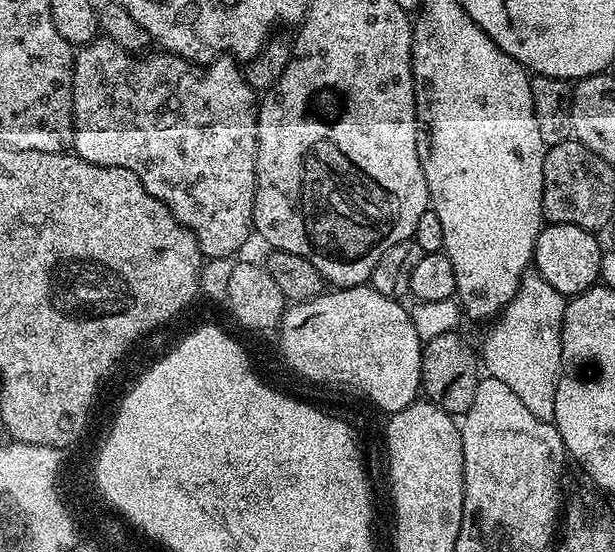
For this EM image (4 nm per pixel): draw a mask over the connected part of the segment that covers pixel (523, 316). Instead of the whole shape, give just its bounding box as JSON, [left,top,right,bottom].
[480,272,567,422]

